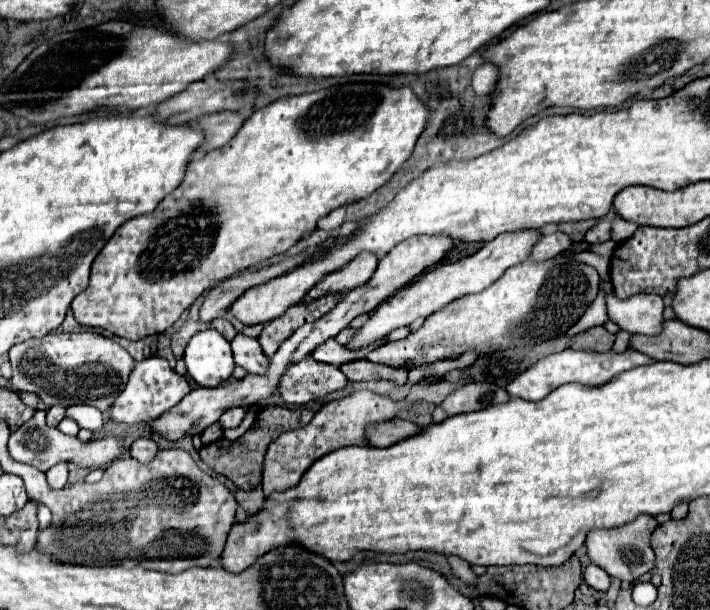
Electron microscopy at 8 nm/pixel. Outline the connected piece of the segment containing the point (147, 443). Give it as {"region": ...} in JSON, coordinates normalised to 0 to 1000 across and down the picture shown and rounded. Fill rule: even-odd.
{"region":[[[193,718],[193,721],[185,728],[185,734],[182,734],[185,748],[187,748],[190,754],[196,754],[196,757],[215,754],[215,748],[218,748],[221,738],[224,738],[224,731],[221,731],[213,718]]]}

